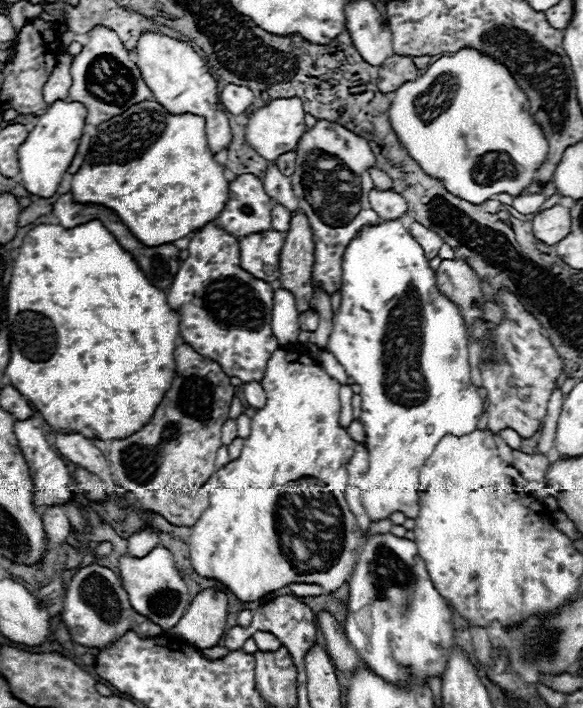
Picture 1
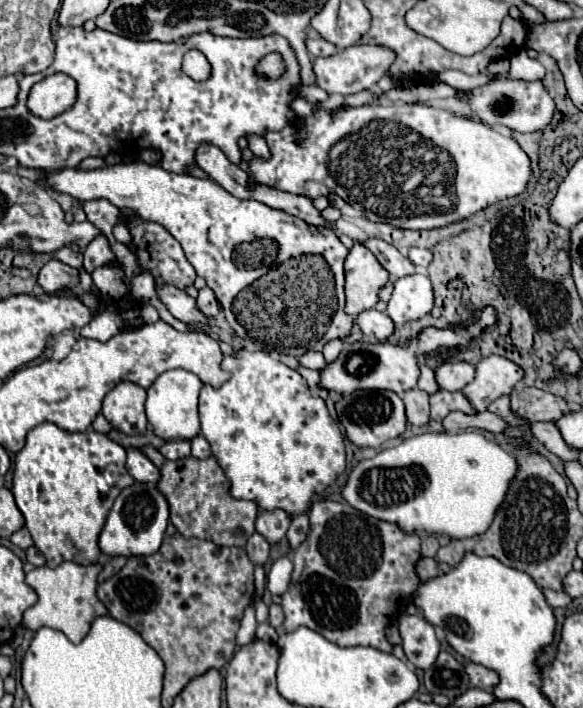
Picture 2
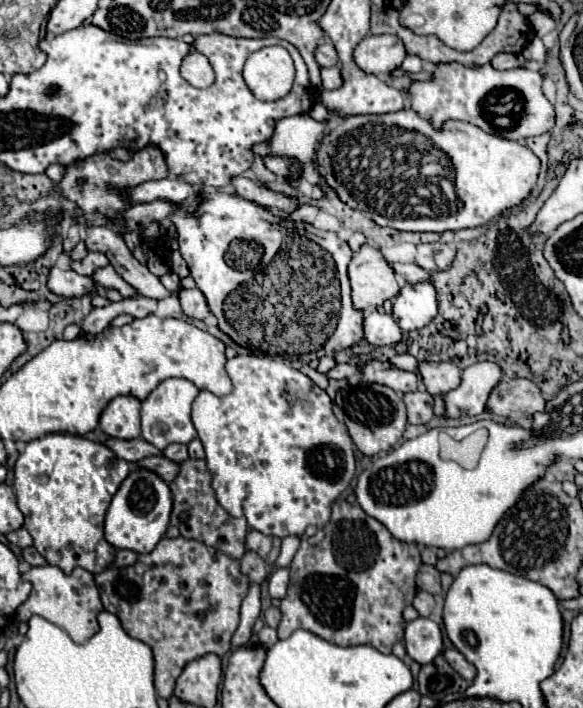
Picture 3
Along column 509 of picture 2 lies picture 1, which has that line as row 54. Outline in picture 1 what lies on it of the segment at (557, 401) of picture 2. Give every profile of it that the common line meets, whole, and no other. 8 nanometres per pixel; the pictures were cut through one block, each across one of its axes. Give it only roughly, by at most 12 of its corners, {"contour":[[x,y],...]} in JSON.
{"contour":[[394,54],[378,68],[382,94],[416,80],[420,70],[410,56]]}

